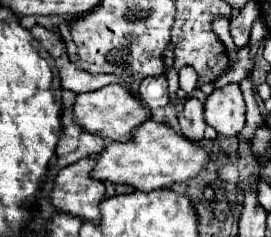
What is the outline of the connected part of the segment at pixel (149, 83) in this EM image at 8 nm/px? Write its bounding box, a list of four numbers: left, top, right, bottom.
[139,75,169,109]

